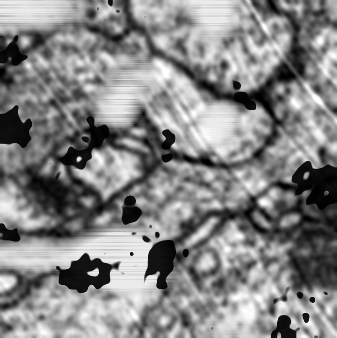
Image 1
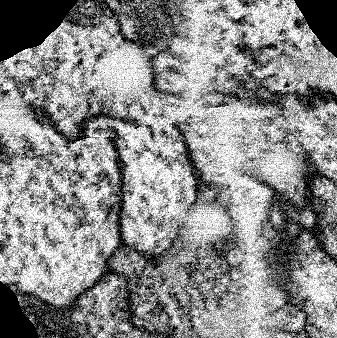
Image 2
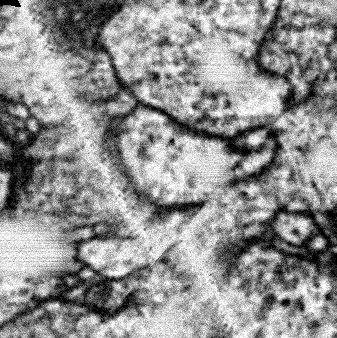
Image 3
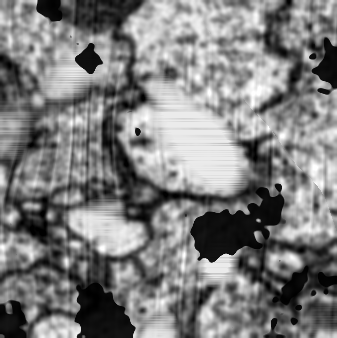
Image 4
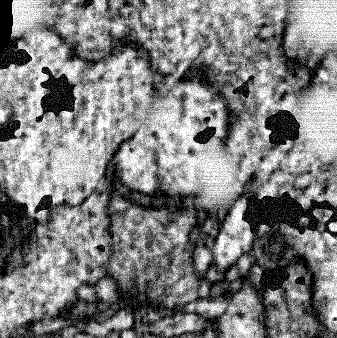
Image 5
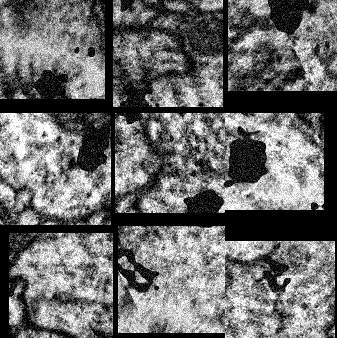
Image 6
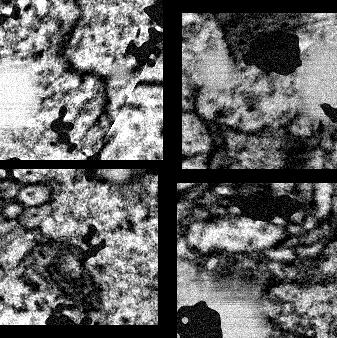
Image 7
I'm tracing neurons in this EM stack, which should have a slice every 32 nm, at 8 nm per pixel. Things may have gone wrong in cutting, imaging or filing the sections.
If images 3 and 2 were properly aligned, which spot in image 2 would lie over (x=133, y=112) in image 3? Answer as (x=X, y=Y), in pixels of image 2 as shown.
(x=133, y=248)

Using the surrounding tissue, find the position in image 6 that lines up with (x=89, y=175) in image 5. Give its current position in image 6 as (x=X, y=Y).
(x=53, y=313)

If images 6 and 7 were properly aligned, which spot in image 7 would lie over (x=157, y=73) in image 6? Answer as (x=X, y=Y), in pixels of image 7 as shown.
(x=287, y=324)

